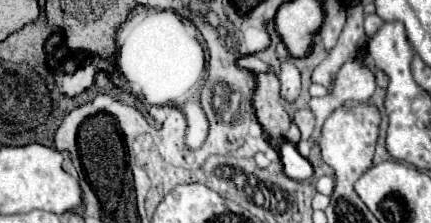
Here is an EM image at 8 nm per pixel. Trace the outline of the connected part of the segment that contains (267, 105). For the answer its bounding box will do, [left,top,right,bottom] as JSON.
[253,74,291,138]

